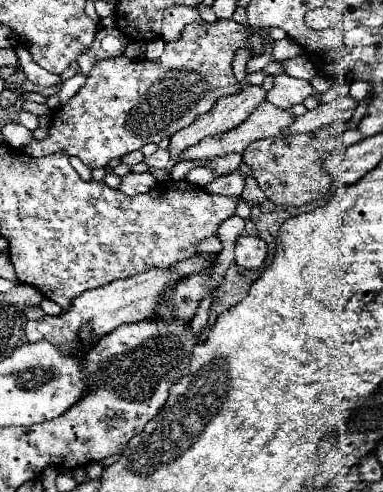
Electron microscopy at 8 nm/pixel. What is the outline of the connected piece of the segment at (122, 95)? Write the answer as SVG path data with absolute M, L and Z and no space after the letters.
M218 19L214 23L190 23L184 27L182 39L176 43L166 43L166 51L160 59L128 59L126 55L102 59L98 61L86 85L64 105L52 111L48 137L44 141L30 141L26 145L26 153L32 157L44 157L56 151L64 151L68 155L76 155L90 169L106 167L112 159L120 159L122 155L142 149L146 143L160 143L166 137L172 137L176 131L188 127L196 117L204 115L214 107L220 97L236 95L242 91L232 73L232 61L238 49L250 49L250 35L256 33L262 41L268 39L268 29L254 29L238 25L234 19Z

